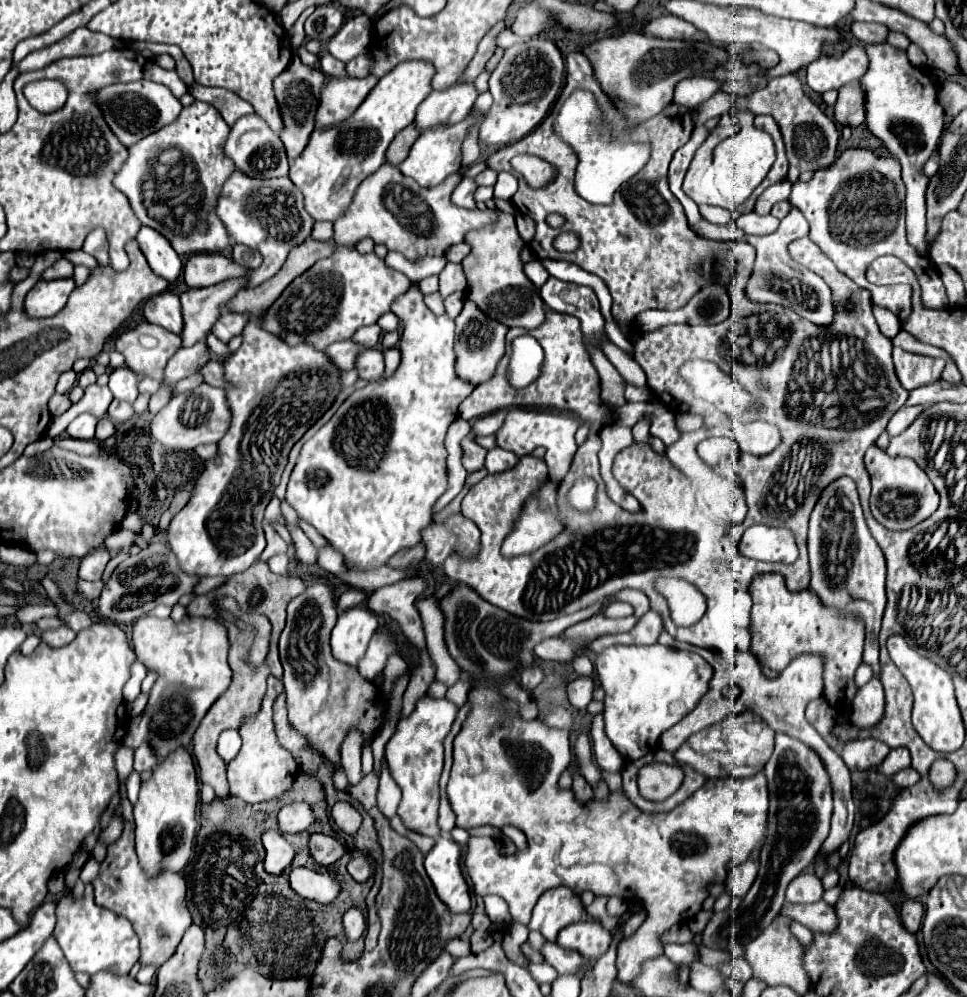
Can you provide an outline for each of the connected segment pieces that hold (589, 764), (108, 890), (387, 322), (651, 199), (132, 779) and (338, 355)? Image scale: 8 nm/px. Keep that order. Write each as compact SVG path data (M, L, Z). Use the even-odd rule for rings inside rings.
M579 734L577 742L575 742L575 756L577 756L577 766L579 766L581 774L589 780L589 784L595 784L597 780L601 780L601 772L593 762L591 744L589 744L587 734Z
M123 820L123 832L117 842L107 848L107 856L101 862L101 870L93 880L95 902L115 914L131 920L135 934L141 942L141 964L161 966L177 948L185 930L191 926L191 914L185 904L185 880L181 874L163 872L157 878L145 874L135 854L133 824Z
M387 312L387 314L383 314L379 318L377 324L383 328L383 332L391 332L391 330L397 330L399 328L399 318L393 312Z
M557 102L549 116L531 134L515 144L499 148L485 160L487 168L507 170L513 174L515 170L509 164L511 156L537 154L559 168L557 180L541 190L533 190L525 182L525 178L517 176L519 190L513 196L513 204L519 208L523 206L525 214L537 222L537 234L530 242L530 247L538 258L567 260L599 276L611 292L613 318L621 324L631 324L635 314L647 308L677 310L685 306L695 290L699 290L699 286L695 286L696 280L689 280L687 284L687 266L697 264L697 260L693 258L699 258L699 238L687 238L687 218L681 202L669 190L667 168L675 150L683 146L693 132L691 110L685 106L669 104L665 108L665 116L651 118L637 130L629 132L629 138L651 142L651 158L643 166L643 170L635 174L635 178L623 184L623 196L615 196L615 202L611 202L609 206L593 206L575 194L575 166L579 162L575 158L575 150L555 138L553 120L559 112L559 106L561 104ZM555 210L565 216L565 224L557 230L545 224L547 214ZM569 230L581 234L581 248L571 254L557 252L553 248L553 238Z
M131 772L125 780L125 786L127 786L127 796L131 800L131 804L137 802L137 792L139 792L139 786L141 786L141 780L139 780L139 772Z
M343 340L343 342L333 342L325 352L329 354L329 358L335 362L339 370L353 370L359 350L365 350L365 346L353 340Z

